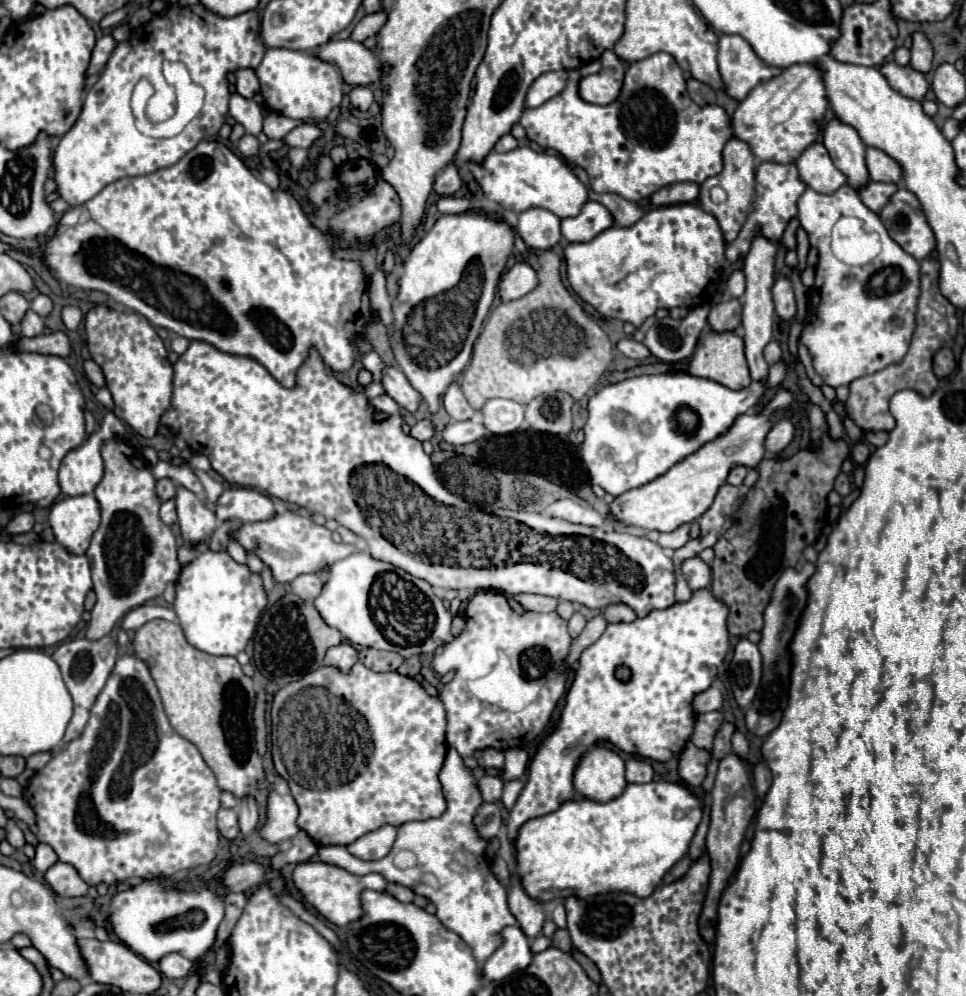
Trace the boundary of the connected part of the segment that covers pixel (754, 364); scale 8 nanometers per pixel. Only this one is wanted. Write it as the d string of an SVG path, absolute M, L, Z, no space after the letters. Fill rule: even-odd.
M755 238L751 244L751 250L745 258L745 266L743 266L743 274L747 278L747 290L745 290L745 302L743 302L743 328L745 328L745 358L749 362L749 372L751 378L767 384L767 376L769 376L769 364L763 358L763 348L771 342L773 338L773 318L775 318L775 310L773 310L773 296L771 296L771 288L775 284L773 278L773 266L775 266L775 252L777 246L767 240L767 238Z

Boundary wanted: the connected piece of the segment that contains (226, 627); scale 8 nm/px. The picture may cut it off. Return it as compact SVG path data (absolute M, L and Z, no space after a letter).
M207 550L195 556L187 566L181 568L175 588L177 588L177 594L175 594L173 610L179 618L179 624L185 632L187 642L197 650L213 656L237 656L239 652L243 652L247 642L255 633L261 613L267 606L267 592L263 588L261 574L251 572L247 564L235 562L227 550L221 550L221 552Z

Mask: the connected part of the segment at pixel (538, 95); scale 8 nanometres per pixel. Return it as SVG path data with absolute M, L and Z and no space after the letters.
M559 70L559 72L545 72L541 74L527 90L527 98L525 98L525 106L527 108L537 108L543 102L547 102L549 98L557 96L567 82L567 72Z

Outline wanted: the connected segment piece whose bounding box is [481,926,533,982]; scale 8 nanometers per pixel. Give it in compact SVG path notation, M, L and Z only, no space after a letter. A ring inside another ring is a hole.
M509 926L501 930L503 944L487 958L487 962L481 968L483 980L501 980L517 970L525 970L525 966L531 964L531 948L529 938L521 932L519 926Z

